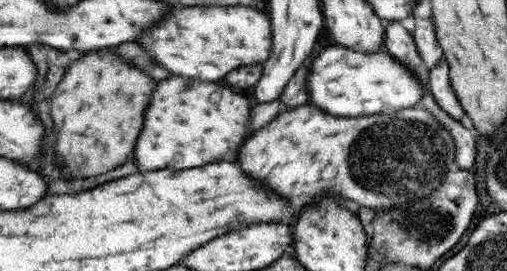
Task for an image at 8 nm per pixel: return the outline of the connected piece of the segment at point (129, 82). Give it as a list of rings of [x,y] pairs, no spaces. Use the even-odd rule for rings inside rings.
[[[111,49],[88,51],[72,60],[53,93],[51,110],[57,158],[69,174],[77,178],[97,176],[127,160],[143,128],[143,114],[155,84],[157,80]]]

